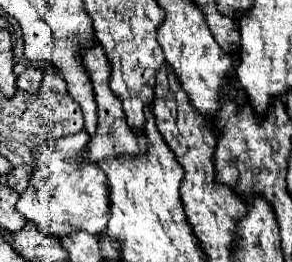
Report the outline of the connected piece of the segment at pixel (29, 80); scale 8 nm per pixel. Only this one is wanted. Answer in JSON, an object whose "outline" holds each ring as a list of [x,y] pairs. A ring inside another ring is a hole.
{"outline":[[[27,67],[19,77],[17,77],[17,87],[23,89],[23,91],[29,91],[29,93],[37,93],[41,89],[41,77],[43,73],[39,69],[33,69],[33,67]]]}

